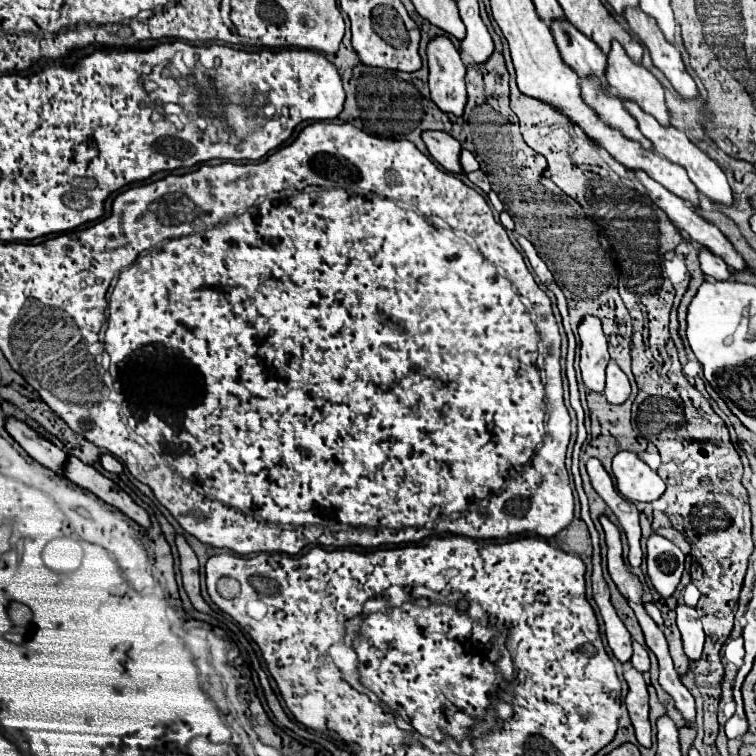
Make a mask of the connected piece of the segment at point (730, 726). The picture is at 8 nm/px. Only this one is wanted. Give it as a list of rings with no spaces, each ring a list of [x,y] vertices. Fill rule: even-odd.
[[[735,700],[735,702],[737,702],[737,710],[725,724],[727,738],[741,738],[747,732],[747,718],[743,712],[743,702],[741,700]]]

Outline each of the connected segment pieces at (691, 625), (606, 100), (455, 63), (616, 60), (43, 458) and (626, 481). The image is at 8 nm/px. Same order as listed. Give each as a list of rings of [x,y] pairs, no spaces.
[[[677,606],[675,612],[677,612],[677,626],[683,638],[683,650],[689,660],[699,660],[703,652],[703,642],[705,642],[701,620],[695,608],[689,608],[689,606]]]
[[[581,80],[581,98],[605,124],[609,124],[609,128],[619,130],[625,138],[639,142],[643,148],[653,150],[653,144],[641,134],[637,120],[623,108],[621,100],[615,94],[601,92],[597,80]]]
[[[439,34],[429,40],[427,62],[431,100],[447,114],[463,114],[467,102],[465,64],[449,36]]]
[[[619,42],[611,44],[607,56],[609,86],[625,100],[635,102],[641,110],[651,114],[659,124],[671,126],[671,116],[665,106],[665,88],[641,64],[635,64]]]
[[[9,418],[5,424],[7,432],[15,438],[15,442],[41,466],[49,468],[51,472],[63,476],[63,464],[67,462],[67,454],[63,450],[59,450],[57,446],[53,446],[51,442],[47,442],[45,438],[41,438],[35,430],[31,430],[27,424]]]
[[[633,452],[615,454],[613,476],[621,496],[631,502],[653,502],[665,492],[665,482]]]

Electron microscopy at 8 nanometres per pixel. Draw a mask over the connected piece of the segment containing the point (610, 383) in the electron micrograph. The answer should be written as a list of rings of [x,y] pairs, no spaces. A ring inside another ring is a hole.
[[[609,362],[609,366],[607,366],[607,386],[605,386],[603,394],[611,404],[623,404],[631,394],[629,380],[615,362]]]

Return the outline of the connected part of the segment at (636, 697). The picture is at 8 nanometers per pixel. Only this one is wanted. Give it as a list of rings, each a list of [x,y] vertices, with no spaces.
[[[629,668],[625,670],[625,680],[629,684],[629,692],[625,698],[625,706],[629,712],[629,718],[633,722],[637,742],[645,748],[651,746],[651,724],[649,724],[649,704],[647,704],[647,686],[639,670]]]

